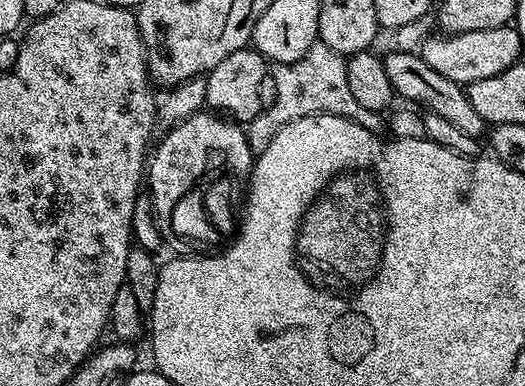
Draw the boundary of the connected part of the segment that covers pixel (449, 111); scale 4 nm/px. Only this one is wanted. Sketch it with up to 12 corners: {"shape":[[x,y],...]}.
{"shape":[[394,51],[382,64],[394,94],[478,139],[488,124],[466,87],[421,54]]}

